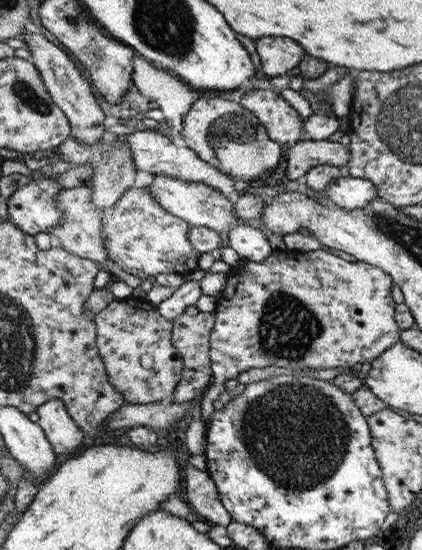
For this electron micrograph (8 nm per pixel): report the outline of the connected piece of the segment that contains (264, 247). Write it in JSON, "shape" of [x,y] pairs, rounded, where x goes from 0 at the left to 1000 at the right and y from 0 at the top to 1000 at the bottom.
{"shape":[[[573,405],[564,413],[545,418],[540,425],[550,453],[557,453],[564,458],[571,471],[621,478],[649,455],[635,440],[635,424],[630,420],[602,415],[581,405]]]}

